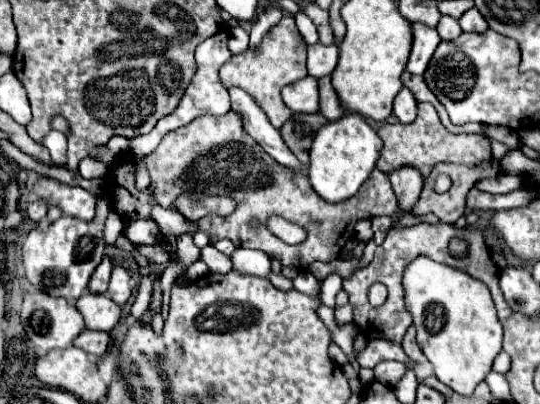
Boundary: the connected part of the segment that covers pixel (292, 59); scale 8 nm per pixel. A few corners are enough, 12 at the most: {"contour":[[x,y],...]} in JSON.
{"contour":[[285,16],[259,52],[233,56],[225,86],[241,86],[277,128],[291,118],[281,88],[307,76],[307,44]]}

